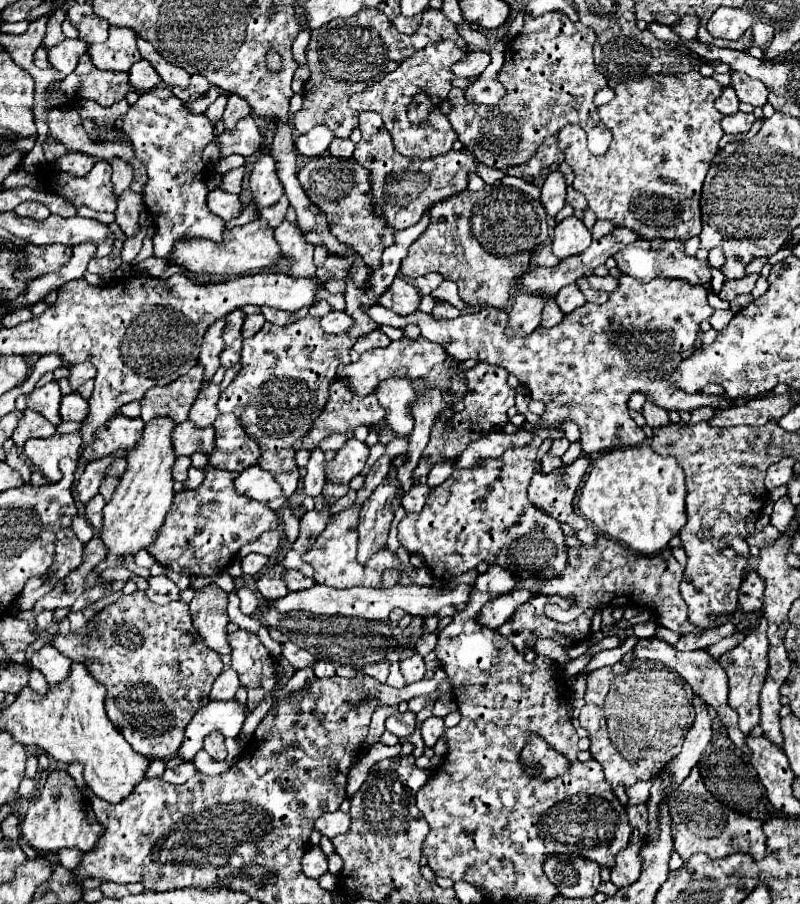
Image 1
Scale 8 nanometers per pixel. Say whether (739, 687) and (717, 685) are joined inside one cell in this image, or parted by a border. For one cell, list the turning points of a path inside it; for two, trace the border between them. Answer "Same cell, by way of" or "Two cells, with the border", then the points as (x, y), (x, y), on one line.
Two cells, with the border (719, 660), (728, 678), (728, 705), (736, 711), (739, 717), (739, 728), (747, 736)

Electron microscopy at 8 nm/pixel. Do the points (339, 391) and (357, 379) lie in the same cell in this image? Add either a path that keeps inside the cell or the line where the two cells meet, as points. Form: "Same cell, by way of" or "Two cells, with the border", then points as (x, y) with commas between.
Two cells, with the border (337, 379), (348, 383), (352, 391), (357, 393), (357, 396), (366, 397), (366, 395), (373, 392)

